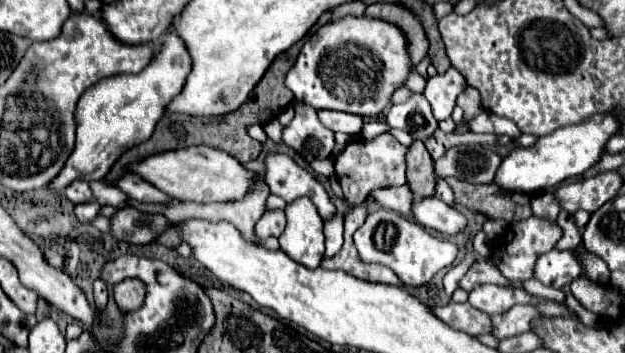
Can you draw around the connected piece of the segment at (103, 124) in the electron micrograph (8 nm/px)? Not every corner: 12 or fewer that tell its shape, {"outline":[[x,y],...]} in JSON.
{"outline":[[176,29],[138,75],[78,101],[76,147],[48,189],[104,179],[152,135],[192,57]]}

